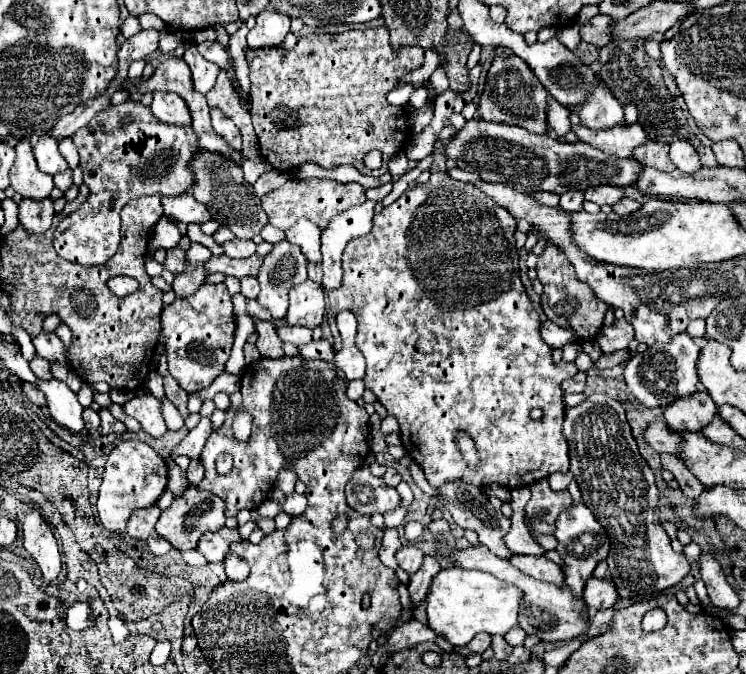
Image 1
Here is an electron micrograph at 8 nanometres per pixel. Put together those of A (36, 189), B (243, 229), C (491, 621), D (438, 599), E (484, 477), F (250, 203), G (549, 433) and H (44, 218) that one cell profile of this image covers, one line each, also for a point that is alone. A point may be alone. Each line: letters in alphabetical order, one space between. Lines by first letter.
A
B F
C D
E G
H

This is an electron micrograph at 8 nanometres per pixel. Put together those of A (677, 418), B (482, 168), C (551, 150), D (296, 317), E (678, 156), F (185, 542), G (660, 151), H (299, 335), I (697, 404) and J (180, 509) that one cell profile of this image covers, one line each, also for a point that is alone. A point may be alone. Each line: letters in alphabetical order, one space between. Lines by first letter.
A I
B C
D
E
F J
G
H

